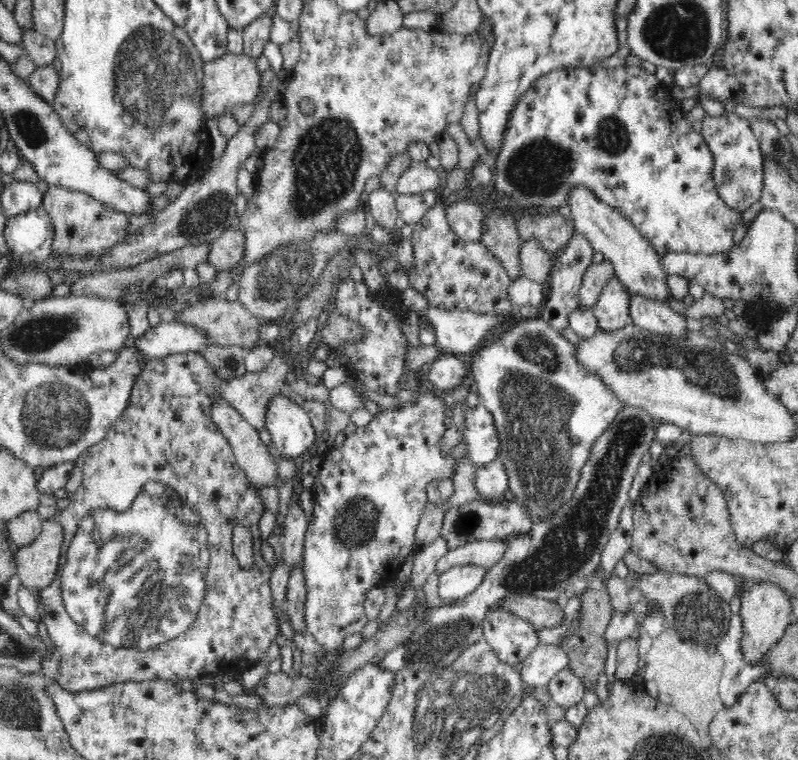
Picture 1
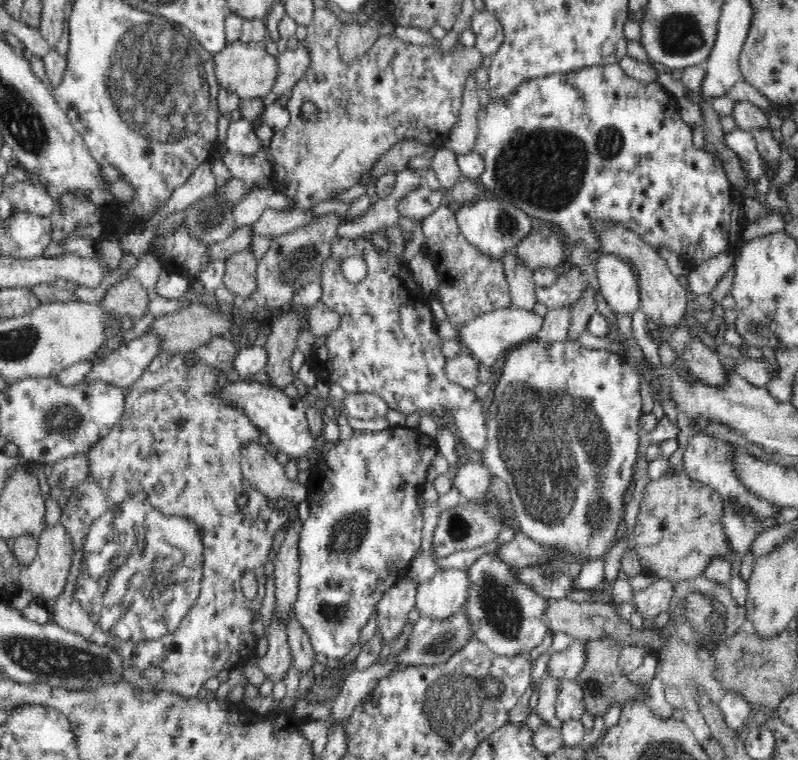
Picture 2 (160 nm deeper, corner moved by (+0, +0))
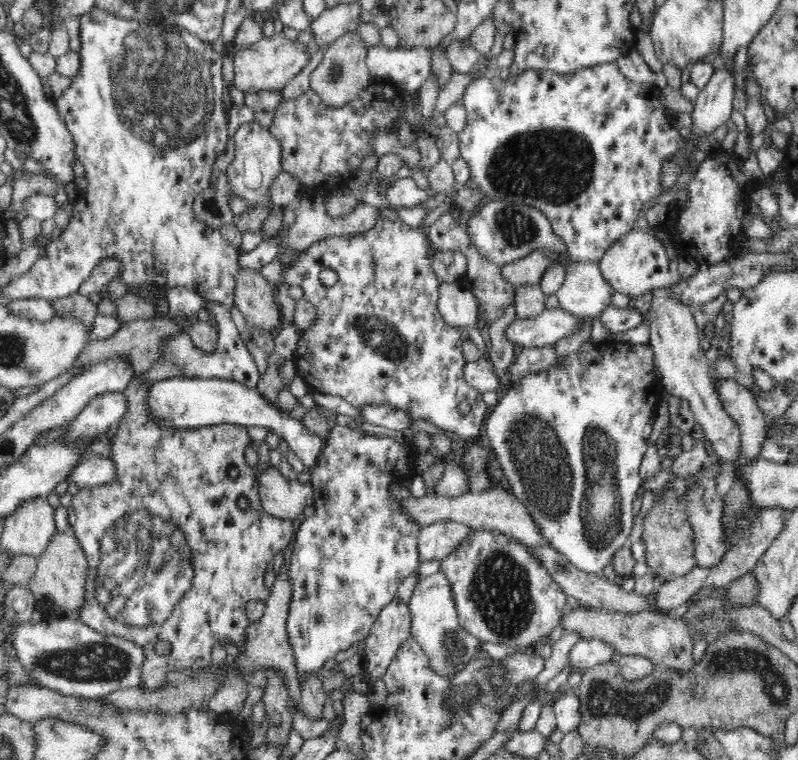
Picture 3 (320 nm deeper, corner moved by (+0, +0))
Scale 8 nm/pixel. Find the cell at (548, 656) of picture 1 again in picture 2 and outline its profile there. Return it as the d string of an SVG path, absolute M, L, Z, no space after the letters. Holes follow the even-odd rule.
M575 640L566 650L563 652L548 652L547 658L549 659L547 663L547 669L544 676L547 676L547 672L551 675L552 678L558 680L567 678L568 680L577 680L582 666L584 666L585 658L585 644L583 640Z

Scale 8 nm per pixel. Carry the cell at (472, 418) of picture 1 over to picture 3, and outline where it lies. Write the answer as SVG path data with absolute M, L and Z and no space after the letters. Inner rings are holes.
M400 218L395 221L380 219L366 232L355 235L328 236L324 241L312 243L307 248L307 252L302 254L299 260L284 273L286 284L289 286L300 286L304 290L304 298L316 307L316 318L318 318L313 322L313 325L301 330L300 339L293 356L296 372L298 372L300 378L304 379L311 390L325 395L339 396L356 409L362 409L371 405L389 405L394 409L404 411L412 419L425 420L432 423L438 429L441 429L442 432L458 438L463 444L478 441L480 430L482 430L482 425L484 420L486 420L488 408L483 401L483 395L465 382L464 370L467 366L467 361L462 355L462 342L465 337L460 335L459 328L447 325L438 310L437 300L440 280L431 265L434 253L435 250L431 248L428 242L425 229L423 227L411 227L402 222ZM323 268L332 268L338 274L338 280L333 286L326 287L320 282L320 272L322 272Z

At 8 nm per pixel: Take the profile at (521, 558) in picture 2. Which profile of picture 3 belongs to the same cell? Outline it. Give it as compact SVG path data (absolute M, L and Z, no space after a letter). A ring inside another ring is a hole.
M530 546L534 557L546 567L552 579L560 585L560 589L570 599L579 605L590 606L592 608L603 608L610 612L623 612L624 614L634 614L638 611L654 610L651 595L641 596L634 592L624 591L620 587L620 582L613 578L604 578L600 574L587 573L576 568L562 553L556 552L552 546Z

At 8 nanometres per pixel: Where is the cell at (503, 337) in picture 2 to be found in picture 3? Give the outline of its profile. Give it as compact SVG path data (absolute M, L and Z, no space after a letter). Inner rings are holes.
M556 307L546 309L532 318L518 318L506 329L510 342L522 347L552 346L564 336L580 330L580 317Z

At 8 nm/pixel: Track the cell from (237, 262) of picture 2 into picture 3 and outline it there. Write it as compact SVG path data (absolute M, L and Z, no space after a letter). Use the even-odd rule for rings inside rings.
M239 268L234 288L234 304L247 324L272 332L280 322L280 310L274 301L274 290L258 271Z

